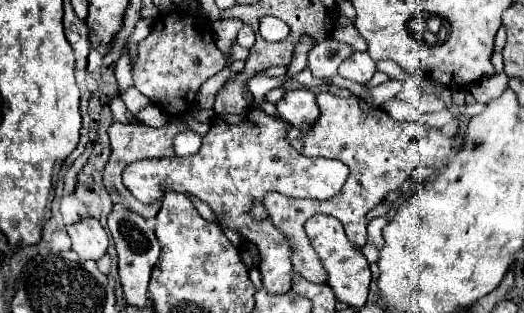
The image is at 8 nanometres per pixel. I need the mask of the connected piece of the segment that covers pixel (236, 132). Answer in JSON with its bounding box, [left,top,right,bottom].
[122,109,348,295]

